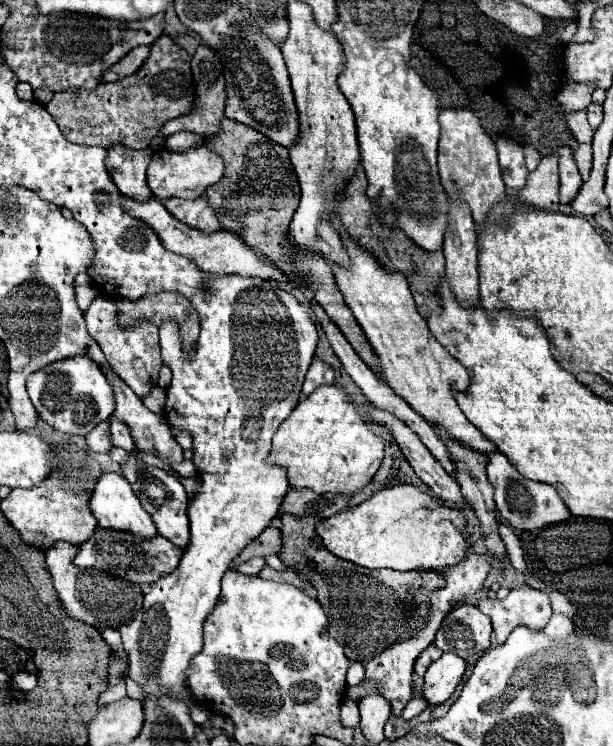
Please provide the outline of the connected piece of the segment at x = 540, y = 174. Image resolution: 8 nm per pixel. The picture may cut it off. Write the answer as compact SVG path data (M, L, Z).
M554 148L548 156L544 156L538 164L538 168L528 176L528 184L524 190L516 194L516 198L526 204L534 204L536 208L544 210L558 210L558 148Z

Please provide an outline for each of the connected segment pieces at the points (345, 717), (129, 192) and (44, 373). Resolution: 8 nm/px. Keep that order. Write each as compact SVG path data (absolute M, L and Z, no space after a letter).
M346 700L342 704L342 710L340 710L340 722L348 728L356 728L358 726L358 702L352 702L352 700Z
M124 146L108 148L106 168L118 186L118 190L138 202L148 202L154 198L148 182L146 182L146 168L152 158L152 150L132 150Z
M88 356L64 358L48 368L40 368L28 376L26 388L38 416L44 418L52 428L66 434L86 436L98 422L108 420L114 410L112 388L98 364L94 364Z

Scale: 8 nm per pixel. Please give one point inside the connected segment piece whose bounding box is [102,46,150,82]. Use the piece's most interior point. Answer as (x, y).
(133, 60)

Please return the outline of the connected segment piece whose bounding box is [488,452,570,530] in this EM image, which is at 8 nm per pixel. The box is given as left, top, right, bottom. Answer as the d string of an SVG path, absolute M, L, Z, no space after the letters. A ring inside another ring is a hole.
M494 452L490 454L490 462L488 462L488 478L496 490L494 494L494 502L500 510L500 514L518 530L536 530L548 524L558 524L564 522L566 518L570 518L568 508L564 506L564 502L560 500L560 496L556 494L556 490L544 482L534 482L524 478L510 462L504 454Z

